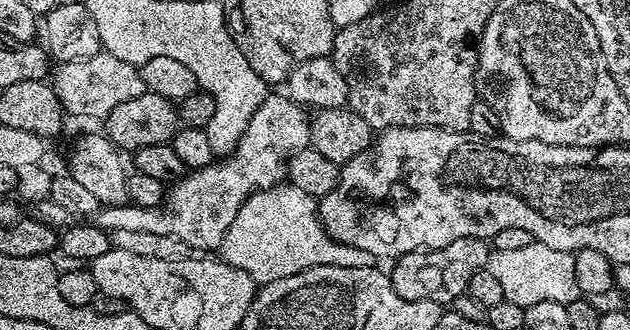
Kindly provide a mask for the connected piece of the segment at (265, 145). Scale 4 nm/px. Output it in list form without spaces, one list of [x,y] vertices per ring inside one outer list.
[[[271,93],[255,109],[243,137],[230,155],[218,158],[198,171],[189,171],[185,178],[172,184],[167,191],[167,205],[134,207],[132,205],[105,205],[95,216],[96,226],[104,231],[115,229],[167,233],[179,237],[194,252],[209,253],[220,248],[227,229],[239,209],[256,191],[278,186],[286,178],[289,159],[304,147],[310,146],[309,124],[311,115],[306,108],[291,101],[284,93]]]

